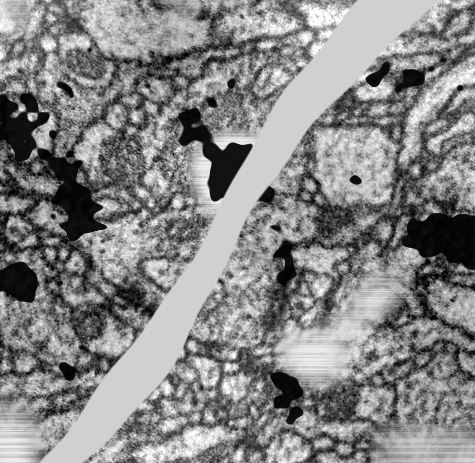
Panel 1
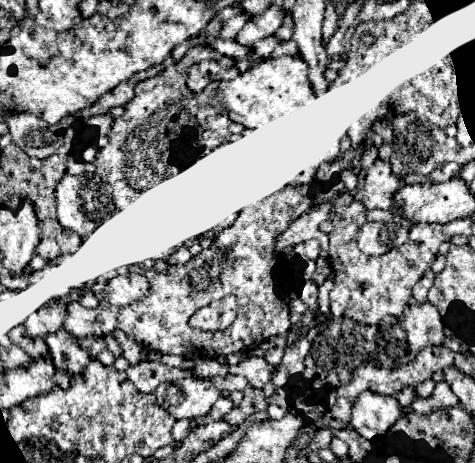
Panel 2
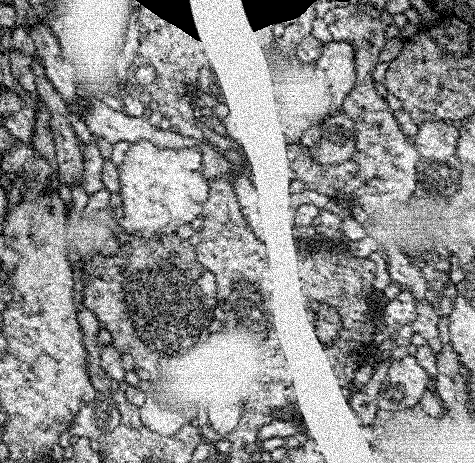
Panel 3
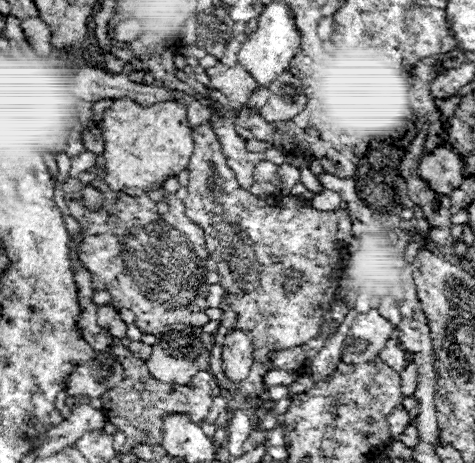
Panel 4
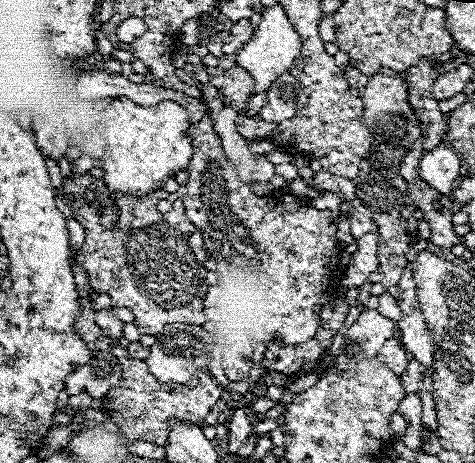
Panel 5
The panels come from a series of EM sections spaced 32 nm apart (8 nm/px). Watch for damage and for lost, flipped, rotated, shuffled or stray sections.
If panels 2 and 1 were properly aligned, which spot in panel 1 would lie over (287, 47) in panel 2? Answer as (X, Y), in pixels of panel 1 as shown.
(392, 121)

